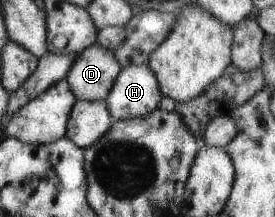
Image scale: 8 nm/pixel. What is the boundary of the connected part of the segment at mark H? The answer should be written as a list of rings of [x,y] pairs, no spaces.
[[[147,64],[125,65],[105,98],[113,120],[147,116],[161,100],[157,79]]]

